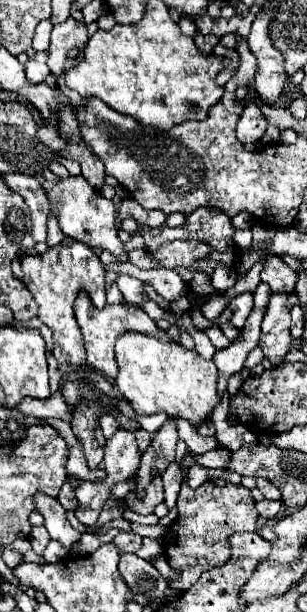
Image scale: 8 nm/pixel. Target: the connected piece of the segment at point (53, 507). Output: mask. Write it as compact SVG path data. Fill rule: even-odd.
M36 494L34 504L36 504L36 510L44 516L44 520L46 520L44 526L52 540L62 542L66 548L70 548L70 544L78 542L80 532L76 532L70 526L70 522L66 520L66 510L58 502L58 498L52 498L46 494Z

